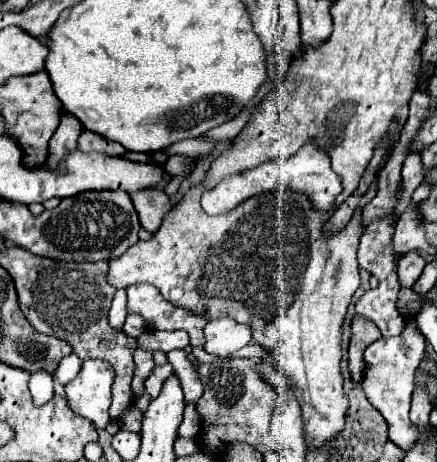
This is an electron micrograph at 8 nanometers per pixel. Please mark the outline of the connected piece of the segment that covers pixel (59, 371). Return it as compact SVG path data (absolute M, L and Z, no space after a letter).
M70 353L68 357L64 357L64 359L58 363L58 367L56 367L56 371L54 371L54 377L56 377L62 385L66 385L68 381L72 381L72 379L78 375L80 365L82 365L80 357L74 355L74 353Z

